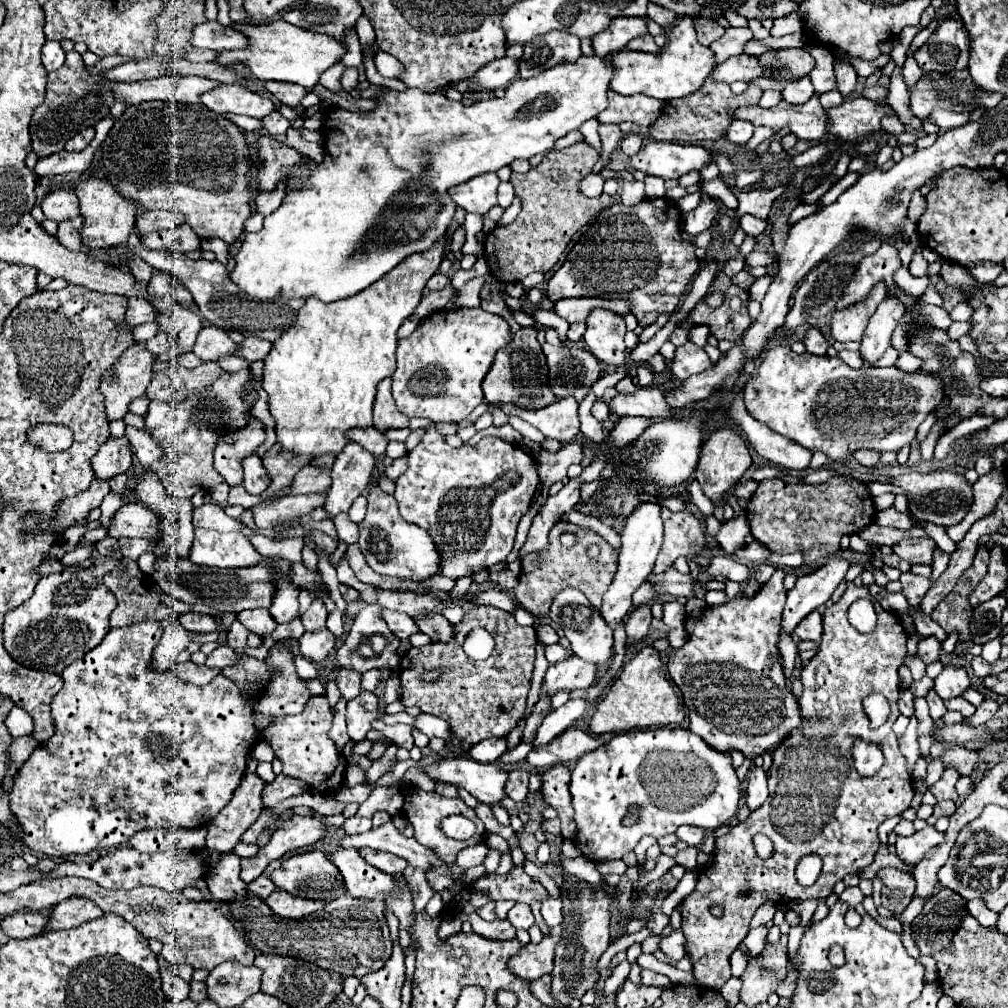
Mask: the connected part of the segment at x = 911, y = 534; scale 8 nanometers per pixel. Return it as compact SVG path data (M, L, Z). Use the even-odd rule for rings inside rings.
M872 522L860 530L858 535L867 542L886 546L893 546L903 539L928 537L924 530L918 526L913 526L910 530L905 531L892 527L882 527L876 522Z

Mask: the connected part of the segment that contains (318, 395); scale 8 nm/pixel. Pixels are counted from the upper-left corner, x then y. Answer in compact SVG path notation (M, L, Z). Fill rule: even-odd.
M440 238L430 250L414 254L402 260L398 270L390 270L382 282L374 282L354 298L344 298L332 304L324 304L318 298L308 298L306 306L300 310L298 320L292 328L282 334L280 340L272 344L270 354L264 360L262 388L268 392L270 414L276 420L276 438L282 450L306 456L338 456L350 442L346 436L352 428L372 426L372 404L376 396L376 386L382 378L388 378L396 370L396 342L400 324L416 310L426 280L438 272L444 258L446 240Z

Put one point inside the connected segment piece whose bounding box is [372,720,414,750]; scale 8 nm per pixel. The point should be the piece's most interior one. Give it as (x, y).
(401, 734)

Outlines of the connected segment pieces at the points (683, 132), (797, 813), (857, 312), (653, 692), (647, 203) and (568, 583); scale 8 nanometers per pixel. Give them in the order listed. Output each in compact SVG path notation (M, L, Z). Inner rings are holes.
M708 78L702 84L702 90L696 90L694 94L688 94L686 98L678 98L674 102L666 102L660 118L650 126L650 136L654 140L666 140L678 144L704 144L722 140L726 138L728 122L732 122L730 114L742 106L756 106L760 96L762 90L758 86L748 86L744 94L734 94L728 84L716 84L714 80Z
M847 582L846 592L842 598L826 608L822 620L824 620L824 632L822 632L822 642L814 658L804 666L800 680L804 684L804 692L798 698L804 724L800 728L800 734L812 736L816 740L796 740L796 730L786 738L772 754L774 762L768 772L768 802L762 804L762 808L750 812L750 816L744 822L738 822L734 828L730 828L728 834L718 838L716 854L714 854L714 864L706 866L700 876L696 890L682 900L680 912L682 912L682 932L686 936L686 952L692 956L694 962L694 976L700 986L706 988L722 988L726 980L730 978L730 954L740 946L740 942L746 938L750 920L760 904L766 900L778 902L778 900L808 900L808 898L828 898L830 892L834 890L834 884L842 880L846 874L854 874L864 870L866 866L872 864L874 854L878 850L878 834L876 828L880 822L884 822L890 816L896 816L904 810L910 808L910 800L914 796L914 786L912 786L912 776L908 774L906 768L906 756L898 748L898 738L892 732L894 720L900 716L900 710L896 706L896 700L900 696L900 678L898 678L898 668L906 656L906 642L908 634L900 622L900 618L894 612L888 612L880 606L871 596L867 596L876 608L878 614L878 624L872 634L860 634L856 628L848 624L848 606L862 598L858 596L858 588L852 582ZM868 694L884 694L890 702L890 716L884 722L884 726L872 730L870 728L870 718L864 712L862 700ZM854 736L872 736L872 742L882 744L884 752L884 766L880 768L878 774L872 778L862 778L852 762L852 742ZM754 834L764 834L772 840L774 852L770 858L762 860L754 852ZM816 854L822 858L824 866L818 876L818 880L812 886L802 886L796 880L796 866L802 856ZM712 906L722 906L722 916L716 918L710 908Z
M880 284L870 292L870 296L864 302L858 302L846 310L834 312L830 322L832 338L838 342L860 342L866 330L866 322L870 320L870 316L874 314L874 310L884 298L886 298L886 286Z
M644 646L620 672L618 680L612 684L606 698L598 704L596 714L590 720L592 734L606 734L606 732L624 732L634 728L652 728L652 726L670 726L682 724L684 712L680 700L670 684L658 650L654 646Z
M670 198L642 200L638 206L624 208L614 204L600 212L596 224L592 224L582 238L572 246L572 252L566 256L564 264L554 272L546 286L546 298L556 302L564 298L610 298L610 300L630 300L632 314L638 318L638 324L648 326L656 322L660 314L672 314L680 300L686 294L686 286L692 276L698 272L700 262L694 256L694 244L680 238L680 212Z
M558 522L552 526L550 530L550 546L546 550L542 550L540 554L528 556L530 562L522 562L522 572L518 578L518 586L514 588L514 596L518 600L518 604L530 612L534 618L544 618L550 612L550 606L554 602L554 596L564 590L564 588L578 588L586 594L586 598L590 600L590 604L594 608L602 606L602 596L608 590L614 574L616 574L616 564L618 564L618 554L610 548L610 544L596 532L588 530L588 528L580 528L574 526L570 522ZM562 532L574 532L578 536L576 546L572 548L564 548L560 544L560 534ZM590 544L598 544L600 546L600 556L598 558L588 558L586 548Z

